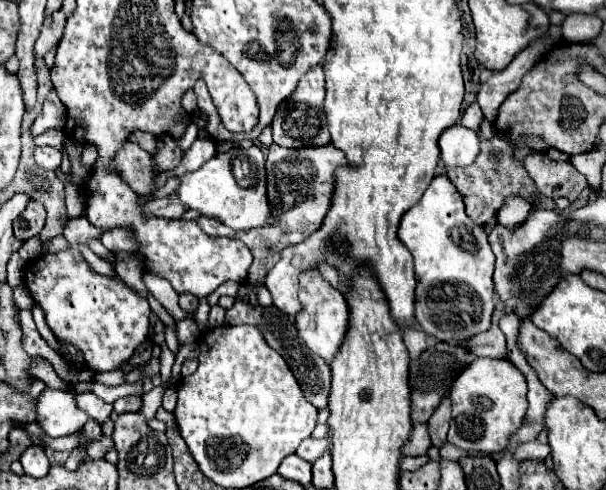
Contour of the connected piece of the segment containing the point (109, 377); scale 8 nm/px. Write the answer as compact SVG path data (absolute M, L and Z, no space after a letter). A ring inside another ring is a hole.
M120 369L110 372L101 372L94 375L94 381L108 386L118 386L124 383L125 373Z

